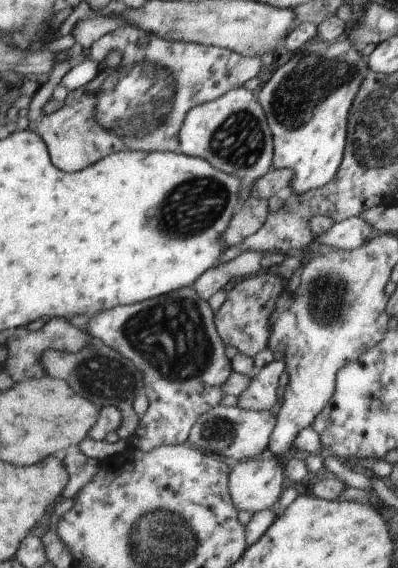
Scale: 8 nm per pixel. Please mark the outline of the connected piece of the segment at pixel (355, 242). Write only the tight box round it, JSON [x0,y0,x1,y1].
[315,216,375,250]

